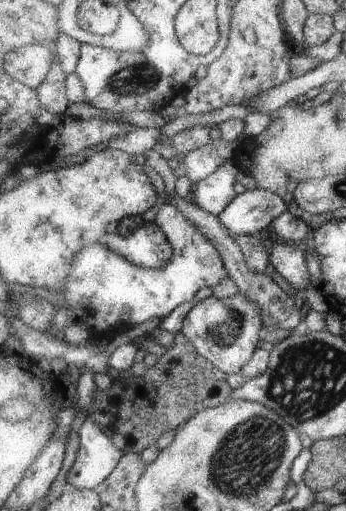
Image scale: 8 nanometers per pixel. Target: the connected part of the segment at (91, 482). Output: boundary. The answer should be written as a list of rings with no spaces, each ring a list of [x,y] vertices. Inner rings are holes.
[[[89,416],[85,417],[78,434],[80,447],[67,473],[66,489],[96,490],[116,471],[125,454]]]

